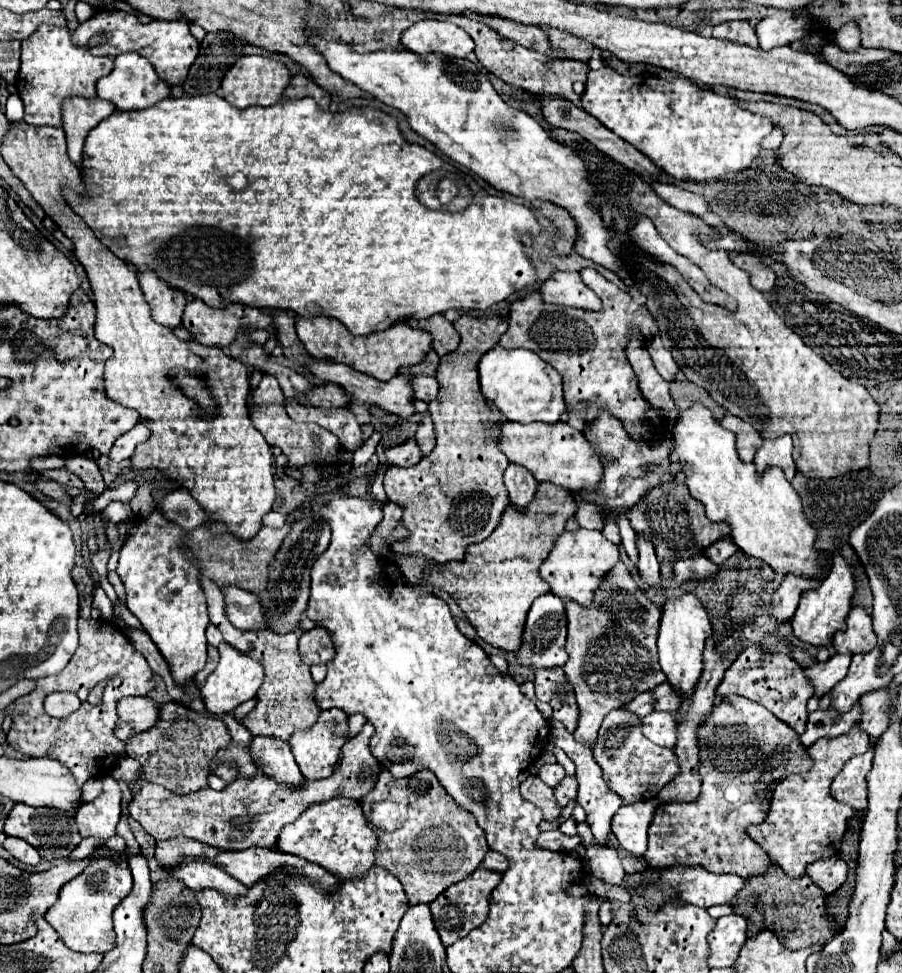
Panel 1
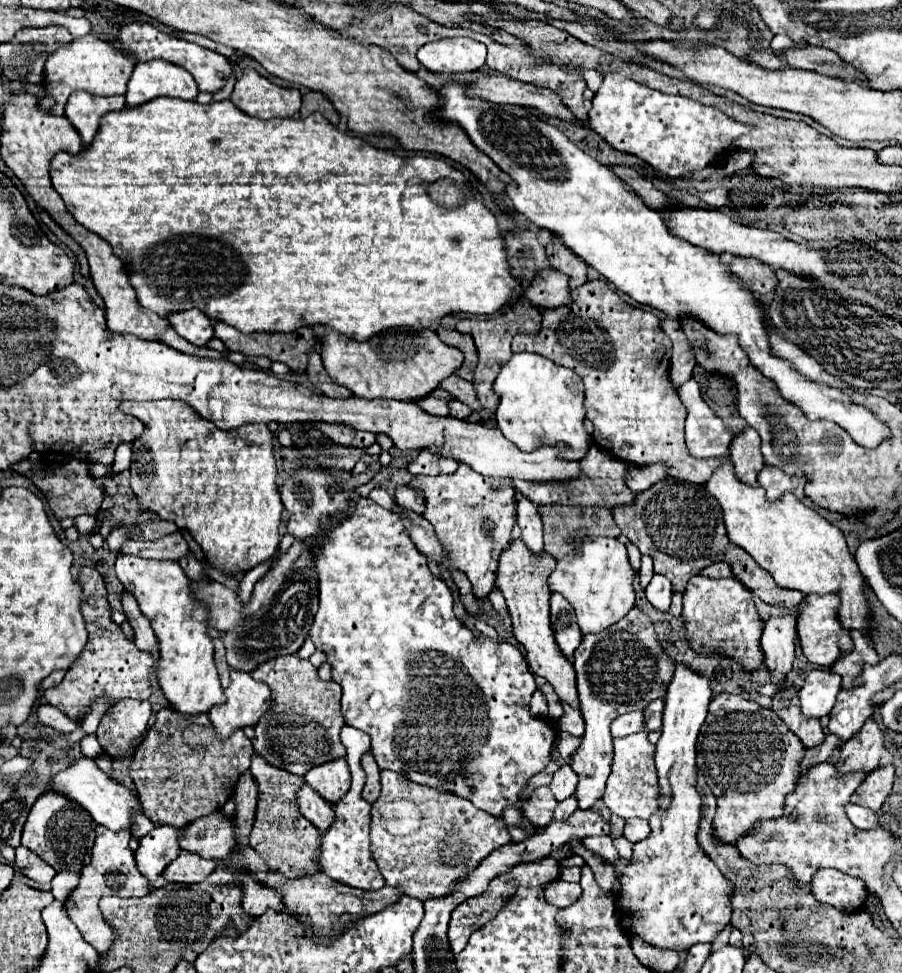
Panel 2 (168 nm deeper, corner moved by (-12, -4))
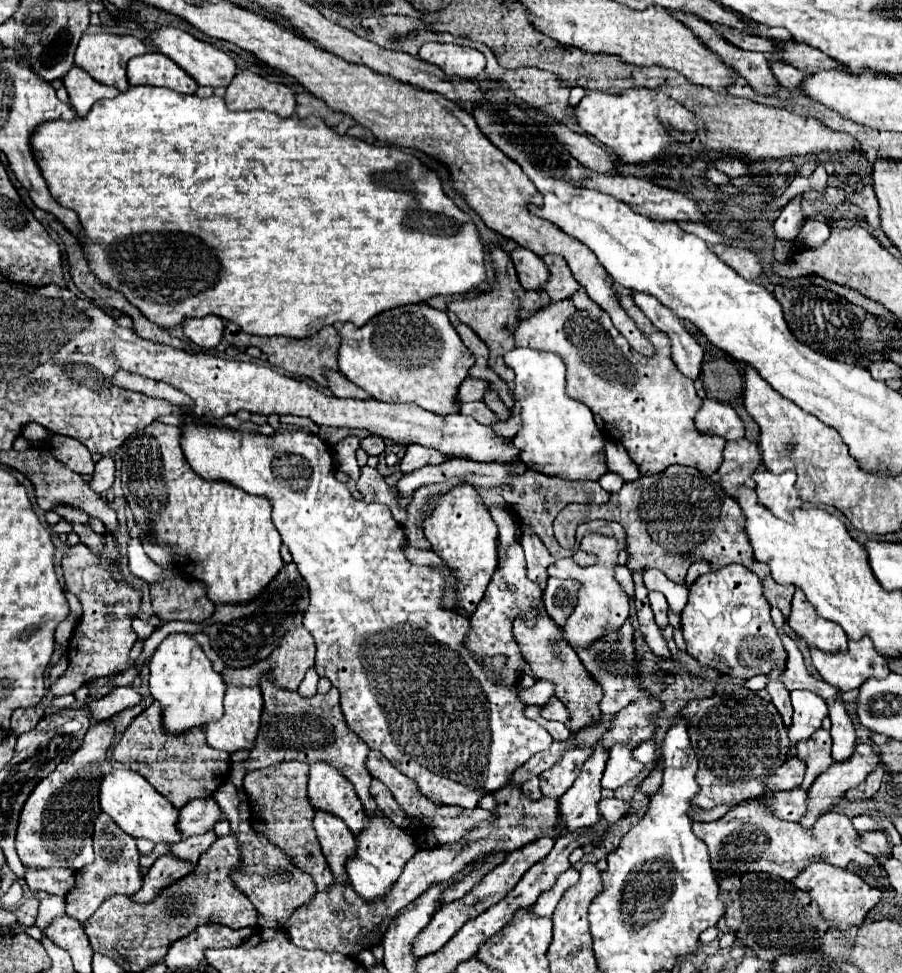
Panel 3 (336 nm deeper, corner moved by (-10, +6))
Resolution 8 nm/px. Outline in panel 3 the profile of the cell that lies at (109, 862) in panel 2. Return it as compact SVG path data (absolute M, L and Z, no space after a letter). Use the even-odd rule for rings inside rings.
M105 814L97 816L95 832L93 832L93 848L95 860L89 866L83 866L75 872L75 886L67 894L67 914L79 920L81 926L93 916L103 898L111 894L135 894L143 886L143 874L139 866L139 850L135 846L135 838L125 834L111 818Z

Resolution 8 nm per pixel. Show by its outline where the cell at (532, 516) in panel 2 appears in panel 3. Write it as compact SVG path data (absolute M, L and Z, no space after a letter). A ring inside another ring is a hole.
M521 524L521 546L525 550L527 578L537 582L537 584L545 584L547 578L549 578L547 576L547 566L553 564L555 560L529 524Z

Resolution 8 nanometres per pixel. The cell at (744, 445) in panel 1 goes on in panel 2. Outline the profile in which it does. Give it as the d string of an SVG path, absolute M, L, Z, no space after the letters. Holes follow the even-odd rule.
M745 428L731 442L731 462L735 468L735 476L749 484L757 486L757 474L763 468L761 456L761 440L753 428Z

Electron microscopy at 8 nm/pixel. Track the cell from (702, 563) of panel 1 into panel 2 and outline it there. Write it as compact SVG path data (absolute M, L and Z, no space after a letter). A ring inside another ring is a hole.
M693 576L683 594L683 622L687 640L695 652L703 656L721 654L725 658L733 658L745 672L755 672L763 664L759 644L763 620L755 608L751 592L739 580Z

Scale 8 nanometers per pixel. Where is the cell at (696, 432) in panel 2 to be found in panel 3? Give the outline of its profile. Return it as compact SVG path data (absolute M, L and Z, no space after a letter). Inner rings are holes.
M705 398L695 414L695 426L701 434L721 436L725 440L739 440L743 436L743 422L735 410L713 398Z

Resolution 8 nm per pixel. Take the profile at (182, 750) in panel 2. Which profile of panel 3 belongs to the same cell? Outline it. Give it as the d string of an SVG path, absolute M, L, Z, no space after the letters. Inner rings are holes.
M153 702L129 724L119 744L113 746L113 760L141 774L177 810L181 810L189 800L213 796L217 788L229 780L231 772L231 756L225 750L211 748L205 742L205 732L201 726L181 734L169 734L163 728L163 712L159 702Z

